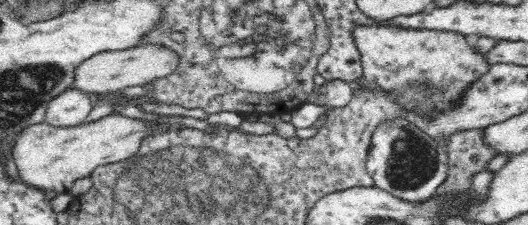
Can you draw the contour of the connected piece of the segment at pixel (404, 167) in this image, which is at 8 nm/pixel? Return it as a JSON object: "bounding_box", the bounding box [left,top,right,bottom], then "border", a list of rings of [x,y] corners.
{"bounding_box":[366,116,448,202],"border":[[[402,116],[375,129],[366,162],[373,186],[401,200],[420,202],[437,194],[447,178],[448,168],[448,149]]]}

